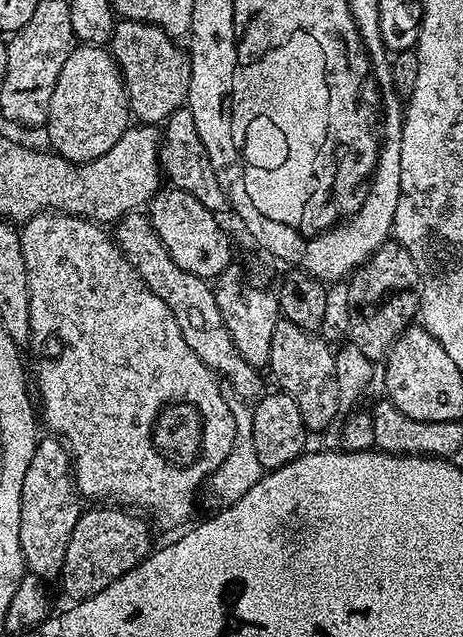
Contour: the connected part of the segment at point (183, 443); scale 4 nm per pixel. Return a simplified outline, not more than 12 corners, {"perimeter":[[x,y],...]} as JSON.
{"perimeter":[[90,220],[20,228],[44,426],[188,521],[239,419]]}

